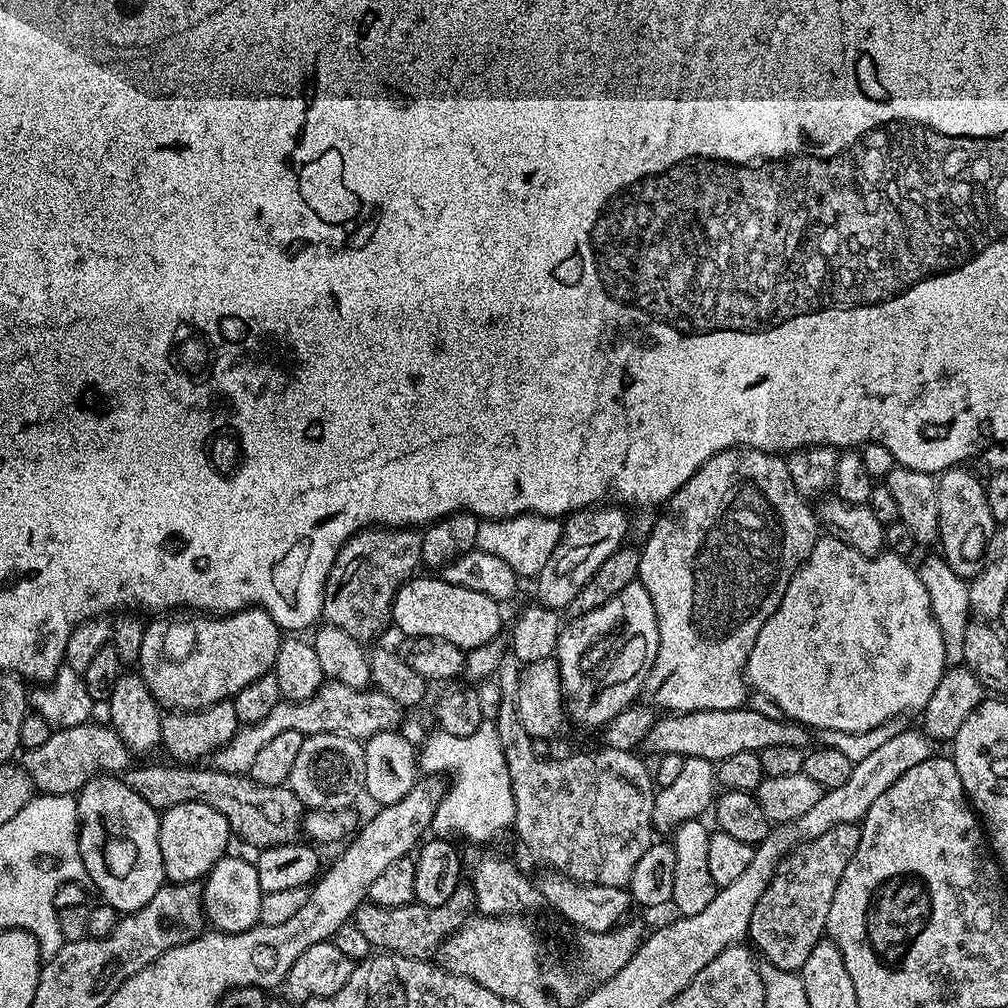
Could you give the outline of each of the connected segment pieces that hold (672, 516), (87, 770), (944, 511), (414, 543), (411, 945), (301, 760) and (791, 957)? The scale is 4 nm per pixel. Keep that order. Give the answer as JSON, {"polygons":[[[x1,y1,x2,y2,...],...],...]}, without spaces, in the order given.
{"polygons":[[[728,448,711,456,689,480,676,491,667,504,663,505,660,517,648,536,648,541,642,544,640,554,639,583,643,584,650,602,654,604,654,614,658,624,658,654,654,658,652,668,646,677,646,696,657,709,668,714,682,712,709,712,710,710,730,710,743,708,750,696,750,688,746,683,748,655,762,630,762,626,778,610,782,598,786,594,786,586,794,578,804,559,812,553,812,548,818,539,818,516,813,505,800,496,791,482,790,471,787,470,787,459,779,455,763,452,757,448]],[[87,722,73,728,57,728,52,731,42,746,23,753,22,767,32,780,32,787,45,796,75,797,91,776,123,774,130,767,128,747,107,723]],[[967,467,948,468,937,477,938,484,938,522,940,554,950,570,967,580,971,580,985,562,987,545,997,528,996,519,990,511,986,498,986,486,978,480]],[[372,526,351,536,336,555,324,587,323,619,346,630,350,638,369,642,392,619,392,603,404,583,421,567,422,535,412,528,385,530]],[[462,882,450,894,450,902,442,906,426,906,415,902,397,908,386,908,371,902,360,905,354,915,354,923,373,949,381,953,394,952,397,956,428,960,448,937,464,925,474,912,474,893,467,883]],[[326,734,305,737,303,744,291,768,288,786,299,798,300,803,308,808,340,809,351,807,358,796,361,797,365,782,365,754,363,743,346,735]],[[859,823,839,824,826,830,826,834,800,845,781,860,770,886,766,886,762,898,758,898,758,906,754,906,754,914,750,918,747,934,751,947,767,963,781,968,784,972,795,973,799,973,800,969,806,966,806,958,810,958,810,950,814,950,816,943,825,935,824,927,826,918,830,914,830,902,834,902,834,890,838,890,838,882,842,874,850,858,854,858,854,850,858,850,859,837]]]}

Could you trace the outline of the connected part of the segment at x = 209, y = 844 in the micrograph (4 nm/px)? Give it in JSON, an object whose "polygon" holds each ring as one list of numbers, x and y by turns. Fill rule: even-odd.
{"polygon":[[179,803,161,813,159,824,159,852,165,879,169,883,195,883,210,871,223,856,232,835,226,818,205,803]]}

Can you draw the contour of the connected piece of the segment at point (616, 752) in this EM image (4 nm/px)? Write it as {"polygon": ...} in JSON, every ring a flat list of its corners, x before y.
{"polygon":[[496,716,494,721,501,742,502,754,509,767,513,786,514,831,520,840,541,860,580,884,625,887,641,867,646,850,654,842,651,811,654,809,654,776,635,751,598,747,597,752,576,752,561,760,543,760,532,749,534,740,528,736,519,716]]}

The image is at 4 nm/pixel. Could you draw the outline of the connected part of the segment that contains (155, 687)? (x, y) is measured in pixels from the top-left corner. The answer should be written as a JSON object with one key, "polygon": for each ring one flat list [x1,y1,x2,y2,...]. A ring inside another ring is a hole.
{"polygon":[[253,606,215,618,208,614,189,616,192,616,189,620,156,618,152,625,149,623,144,629,138,675,146,682,157,704,168,710,193,712,195,708,205,708,219,700,231,700,238,690,242,690,242,686,250,686,254,678,273,671,275,656,282,641,282,629,263,608]]}

